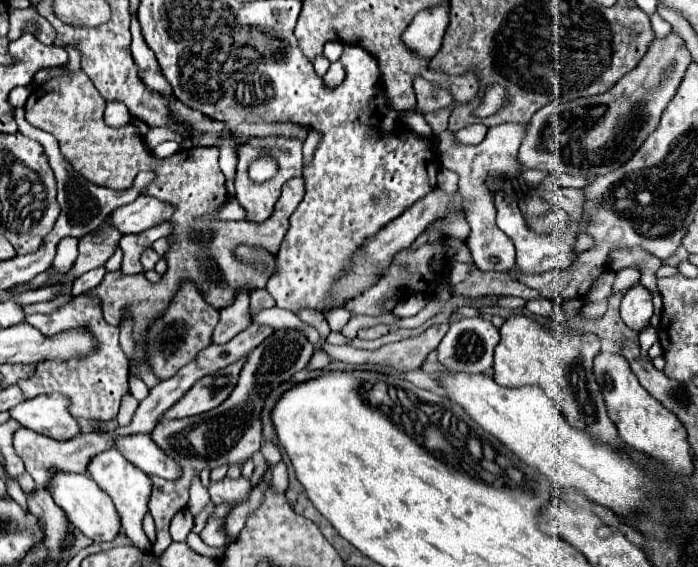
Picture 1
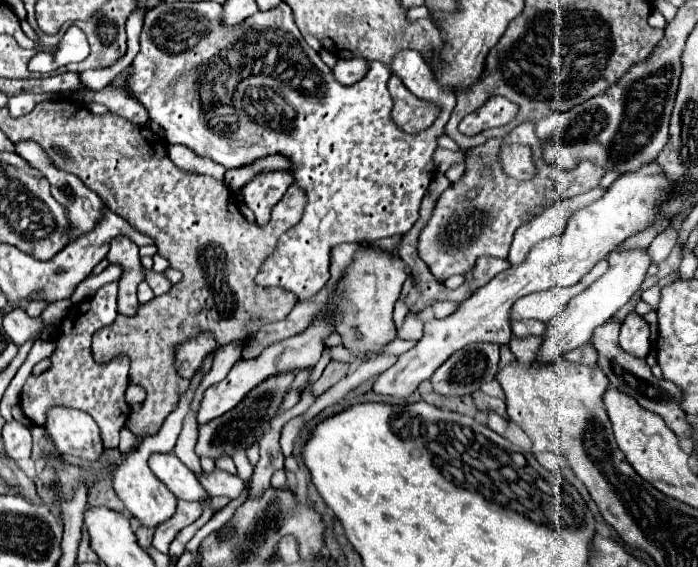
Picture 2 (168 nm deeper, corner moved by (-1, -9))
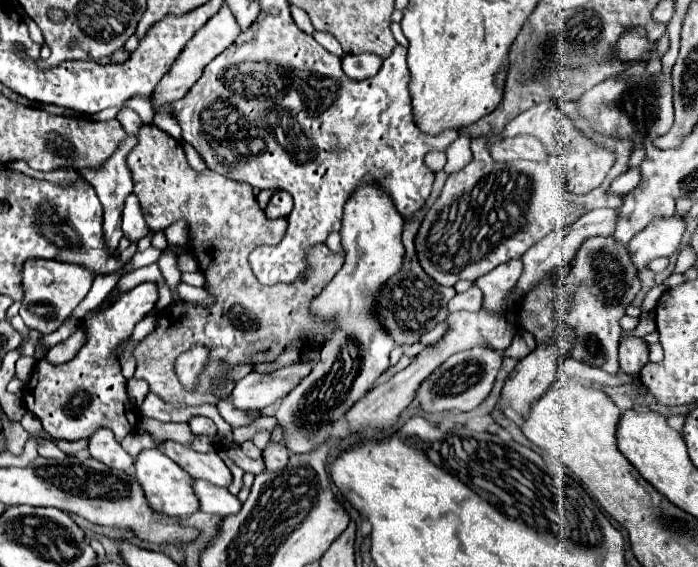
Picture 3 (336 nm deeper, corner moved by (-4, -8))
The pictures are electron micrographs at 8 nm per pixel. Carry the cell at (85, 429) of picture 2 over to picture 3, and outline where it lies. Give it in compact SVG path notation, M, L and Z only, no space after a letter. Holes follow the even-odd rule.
M101 428L99 432L95 432L95 436L89 438L89 454L107 464L109 468L117 470L129 470L135 464L135 458L121 448L113 432L107 428Z

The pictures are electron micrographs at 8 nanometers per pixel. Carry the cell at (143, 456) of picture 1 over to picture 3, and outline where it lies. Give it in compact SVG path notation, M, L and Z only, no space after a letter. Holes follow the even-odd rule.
M195 480L195 492L201 500L201 510L219 516L239 514L241 502L237 496L227 492L227 488L219 488L215 484L207 484L205 480Z

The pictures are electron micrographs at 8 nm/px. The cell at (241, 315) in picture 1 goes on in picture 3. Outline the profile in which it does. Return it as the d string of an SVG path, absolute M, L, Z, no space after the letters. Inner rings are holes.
M159 448L143 450L135 460L137 478L143 484L145 496L151 506L155 506L155 512L171 516L171 518L187 518L199 510L199 498L193 490L193 476L189 476L179 464L175 464L169 456L165 456Z

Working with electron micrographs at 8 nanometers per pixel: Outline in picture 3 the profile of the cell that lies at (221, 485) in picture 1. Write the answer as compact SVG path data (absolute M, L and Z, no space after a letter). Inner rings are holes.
M165 440L163 442L163 452L177 462L181 468L191 472L193 478L207 480L217 486L227 486L231 484L231 470L227 464L219 458L217 452L195 452L185 444L179 444L175 440Z

